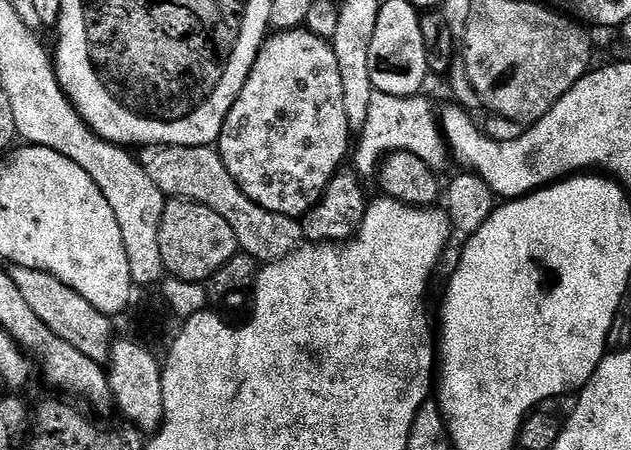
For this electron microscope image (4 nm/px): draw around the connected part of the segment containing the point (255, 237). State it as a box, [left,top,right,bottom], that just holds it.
[139,146,305,264]

